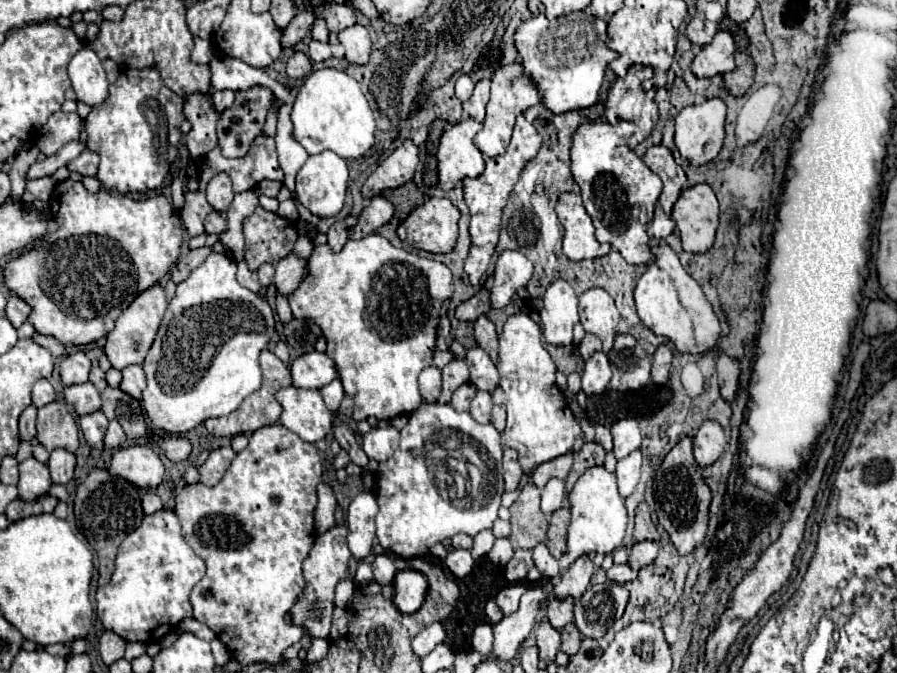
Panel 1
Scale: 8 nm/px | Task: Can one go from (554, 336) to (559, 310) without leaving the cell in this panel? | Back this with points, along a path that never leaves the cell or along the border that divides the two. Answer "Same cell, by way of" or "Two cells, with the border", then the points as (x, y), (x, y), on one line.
Same cell, by way of (550, 324)

